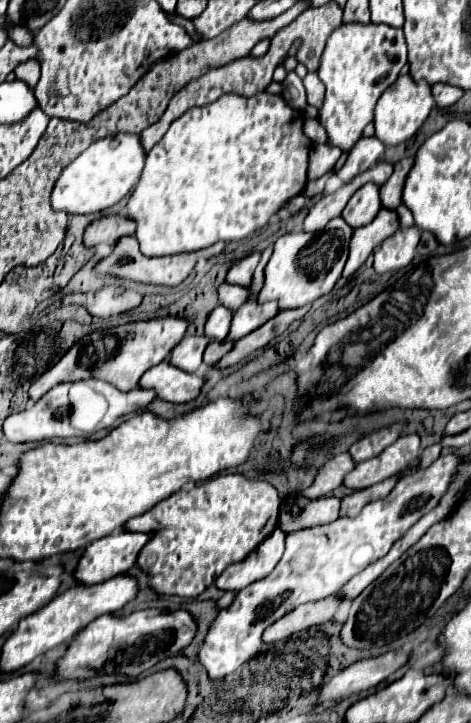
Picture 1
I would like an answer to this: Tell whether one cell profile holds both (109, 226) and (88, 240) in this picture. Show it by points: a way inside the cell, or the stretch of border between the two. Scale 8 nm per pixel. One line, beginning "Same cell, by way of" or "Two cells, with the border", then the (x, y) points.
Same cell, by way of (100, 235)

